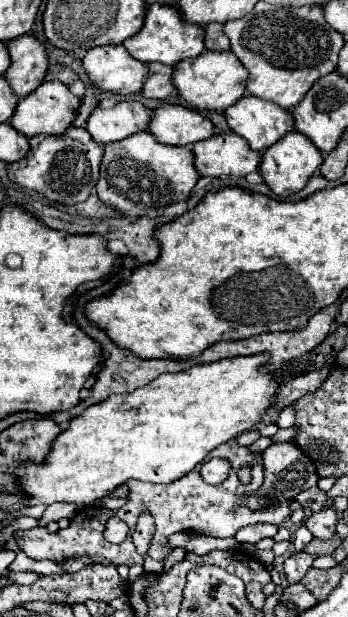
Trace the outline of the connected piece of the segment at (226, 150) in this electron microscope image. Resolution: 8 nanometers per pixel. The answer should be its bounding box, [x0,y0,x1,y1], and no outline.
[193,132,261,176]

